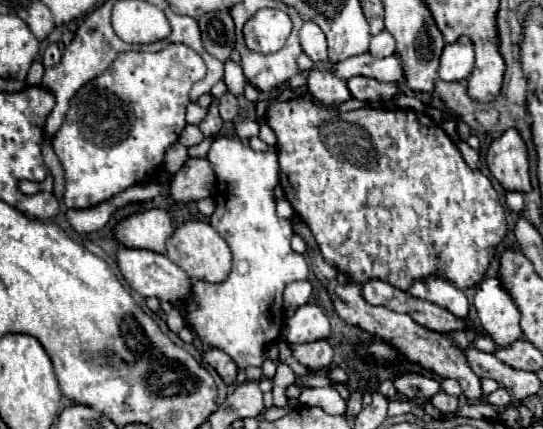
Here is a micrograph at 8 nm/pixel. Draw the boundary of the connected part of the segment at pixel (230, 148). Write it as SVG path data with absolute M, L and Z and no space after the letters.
M215 137L207 161L217 177L213 195L217 207L209 223L223 237L231 237L233 269L223 283L193 281L191 297L175 305L181 309L187 327L195 331L203 345L225 351L239 369L261 367L269 345L279 339L283 329L285 285L307 279L309 265L305 255L291 249L293 227L289 219L281 219L275 213L273 189L279 183L277 153L259 153L239 139Z

